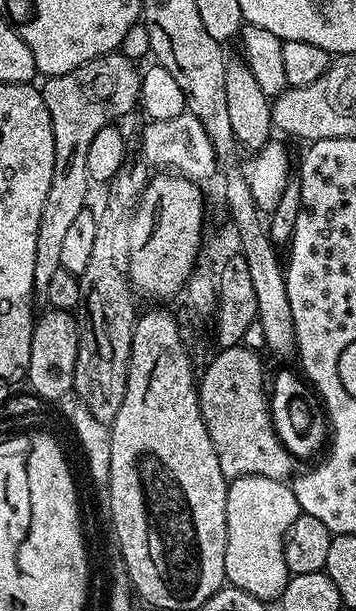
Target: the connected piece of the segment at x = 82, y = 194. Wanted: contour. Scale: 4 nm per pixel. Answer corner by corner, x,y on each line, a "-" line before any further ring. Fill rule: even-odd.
117,51
97,56
84,62
84,66
76,66
76,70
68,70
68,74
49,77
46,85
41,85
44,106
48,106
48,118
52,122
54,161
52,182
44,198
44,210
40,210
40,227
36,229
36,262
32,266
35,293
44,294
48,281
62,268
60,253
64,251
64,237
80,210
88,207
86,195
92,187
88,174
88,146
92,146
92,138
139,103
139,69
134,69
133,62
122,55

